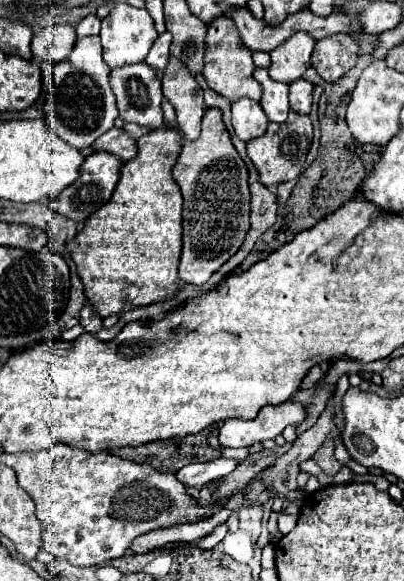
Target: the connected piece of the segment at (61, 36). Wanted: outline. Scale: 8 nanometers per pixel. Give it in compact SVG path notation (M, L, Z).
M49 25L33 35L31 51L47 61L63 61L75 45L75 29L71 25Z

